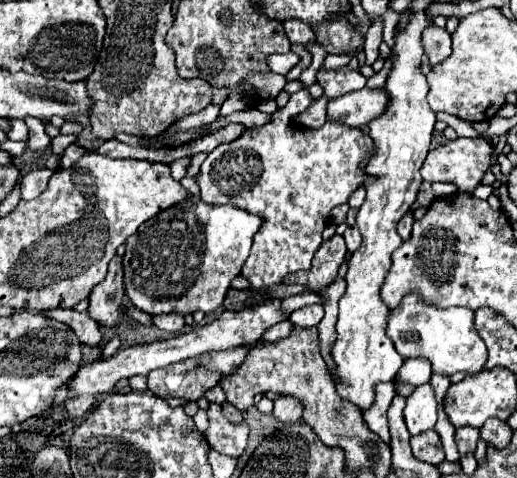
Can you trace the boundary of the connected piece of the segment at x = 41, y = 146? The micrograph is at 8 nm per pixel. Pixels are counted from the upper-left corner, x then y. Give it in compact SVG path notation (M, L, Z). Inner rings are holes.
M23 118L23 120L27 122L27 128L29 128L29 140L27 140L27 146L29 146L31 150L37 150L37 152L47 150L49 144L51 144L51 138L47 136L43 122L37 120L37 118Z

